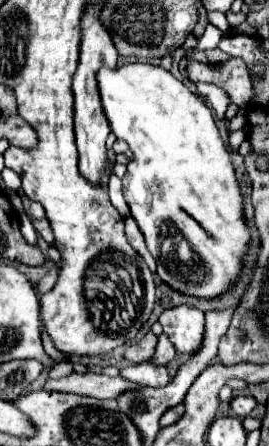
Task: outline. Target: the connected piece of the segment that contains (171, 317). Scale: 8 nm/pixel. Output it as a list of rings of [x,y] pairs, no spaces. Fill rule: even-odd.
[[[169,308],[159,318],[163,332],[173,342],[177,354],[195,354],[205,336],[205,316],[197,308]]]

